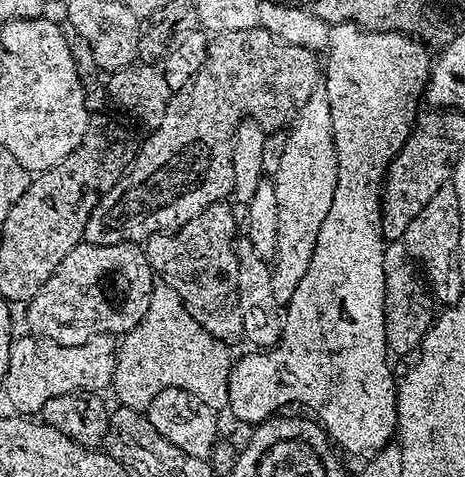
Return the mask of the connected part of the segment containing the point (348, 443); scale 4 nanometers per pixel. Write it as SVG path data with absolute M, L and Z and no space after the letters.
M347 21L331 26L330 46L325 58L327 59L324 59L324 81L328 83L326 92L332 113L336 161L338 162L338 184L332 199L332 209L328 211L328 217L324 219L324 225L320 227L316 249L308 261L308 269L304 273L304 277L300 277L300 285L296 285L292 297L285 304L281 342L273 350L282 357L282 384L288 385L290 396L299 404L302 402L304 406L311 407L319 415L317 418L324 424L326 434L339 448L342 446L350 455L369 457L391 442L398 430L398 389L396 375L394 379L393 373L390 372L391 356L388 354L386 346L386 326L384 325L384 277L386 276L384 253L387 240L382 238L382 188L386 178L386 170L390 168L394 155L402 148L411 131L415 130L414 118L418 115L418 99L420 103L430 78L432 55L419 40L408 35L388 31L366 31L357 23Z

